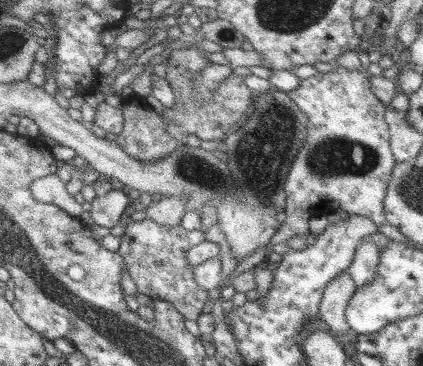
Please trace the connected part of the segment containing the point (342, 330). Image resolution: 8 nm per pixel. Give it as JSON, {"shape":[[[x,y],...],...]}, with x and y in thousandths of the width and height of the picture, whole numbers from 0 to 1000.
{"shape":[[[823,746],[790,760],[768,781],[754,836],[754,874],[761,874],[780,910],[799,923],[816,918],[827,902],[816,852],[842,790],[844,781]]]}

